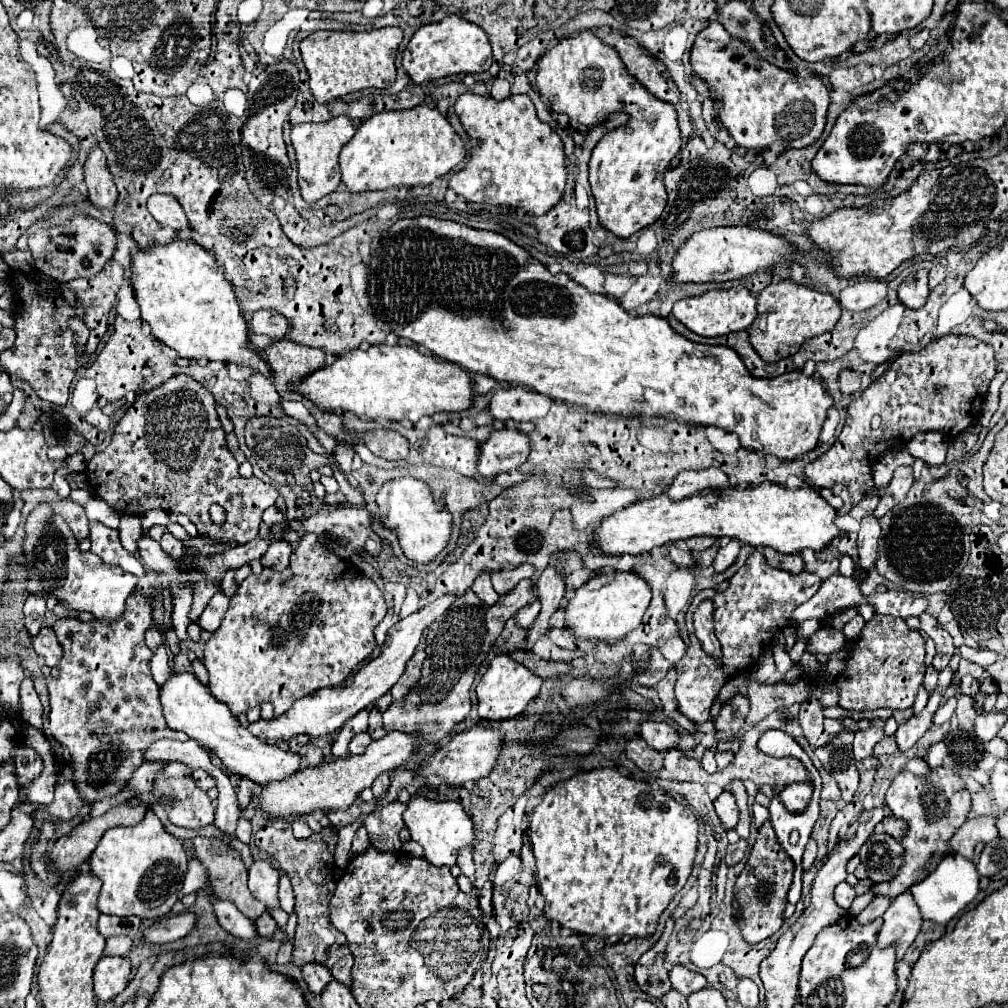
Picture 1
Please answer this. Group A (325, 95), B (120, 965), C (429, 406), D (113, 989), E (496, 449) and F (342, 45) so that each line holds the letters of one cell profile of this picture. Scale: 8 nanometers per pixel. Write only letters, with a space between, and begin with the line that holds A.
A F
B D
C
E

